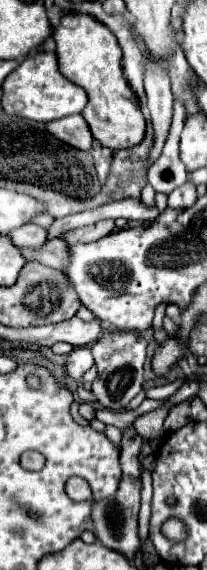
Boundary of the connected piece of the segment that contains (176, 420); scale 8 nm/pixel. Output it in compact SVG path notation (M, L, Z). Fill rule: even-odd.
M184 401L184 403L174 405L174 407L170 409L166 421L164 421L164 429L166 429L166 431L176 431L176 429L184 427L184 425L190 421L188 409L190 409L190 401Z

